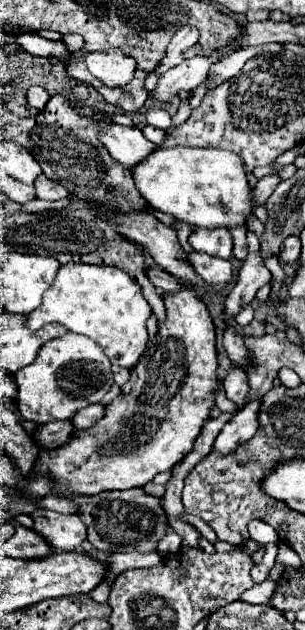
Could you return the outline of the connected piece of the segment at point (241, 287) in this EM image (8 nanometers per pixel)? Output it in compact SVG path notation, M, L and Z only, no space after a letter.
M249 229L247 231L247 245L249 255L243 261L243 267L239 271L239 279L235 287L225 297L225 317L233 319L245 305L249 305L255 299L255 293L259 287L271 283L271 273L263 265L263 257L259 257L259 241L257 235Z

